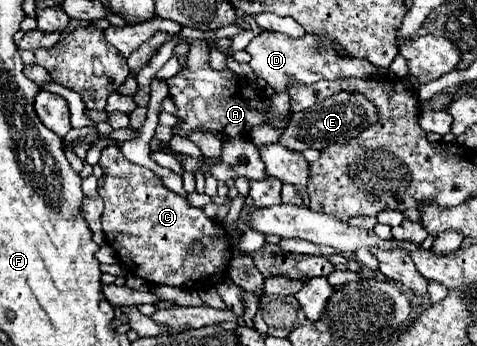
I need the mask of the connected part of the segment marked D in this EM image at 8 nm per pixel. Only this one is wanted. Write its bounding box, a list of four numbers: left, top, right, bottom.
[245,30,377,92]

